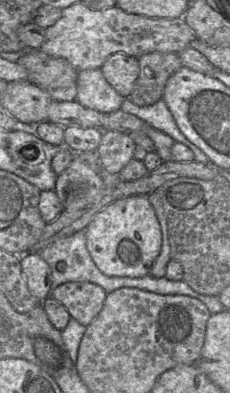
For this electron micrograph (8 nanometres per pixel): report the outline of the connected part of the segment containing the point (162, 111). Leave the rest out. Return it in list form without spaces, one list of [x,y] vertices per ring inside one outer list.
[[[125,99],[120,109],[138,117],[152,128],[170,136],[175,142],[180,142],[187,146],[194,154],[194,161],[204,165],[208,163],[208,157],[179,130],[171,112],[162,99],[153,105],[145,107],[139,107],[133,104],[130,99]]]

